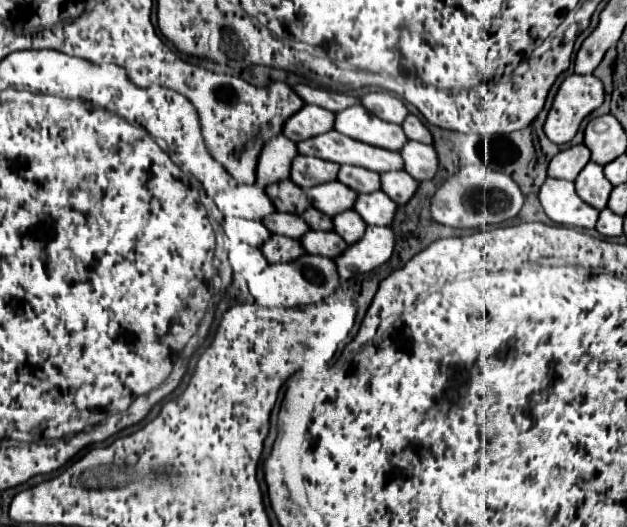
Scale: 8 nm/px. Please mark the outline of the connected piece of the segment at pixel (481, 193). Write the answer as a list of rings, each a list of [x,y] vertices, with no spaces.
[[[465,165],[455,175],[451,175],[431,199],[431,215],[437,223],[475,229],[485,225],[497,225],[513,219],[523,207],[523,193],[519,185],[505,173],[491,171],[485,165]]]

